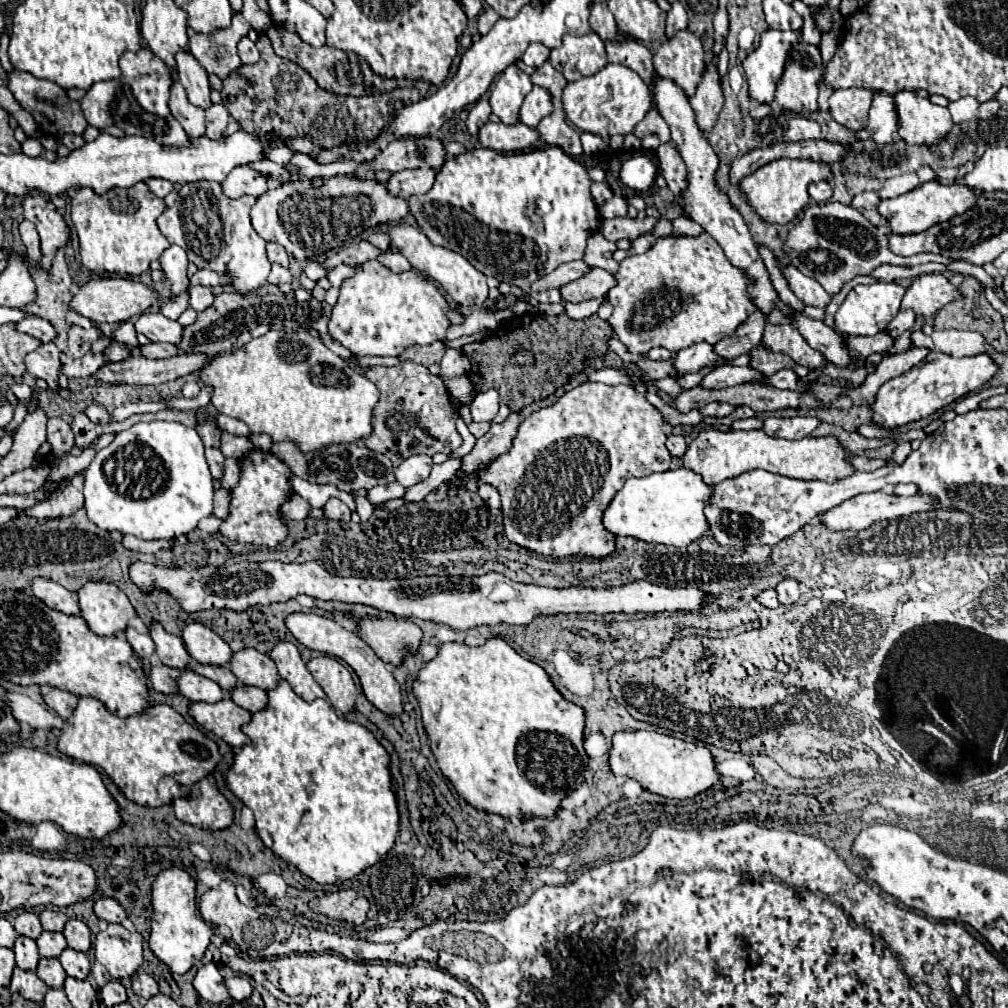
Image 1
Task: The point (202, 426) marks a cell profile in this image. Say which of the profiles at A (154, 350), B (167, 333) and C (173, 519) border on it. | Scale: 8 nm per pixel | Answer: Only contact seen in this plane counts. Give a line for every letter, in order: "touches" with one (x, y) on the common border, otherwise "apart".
A: apart
B: apart
C: touches (199, 437)

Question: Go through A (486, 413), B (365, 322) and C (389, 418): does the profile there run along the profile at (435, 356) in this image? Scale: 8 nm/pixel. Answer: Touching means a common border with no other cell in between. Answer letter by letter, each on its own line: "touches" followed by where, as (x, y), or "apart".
A: apart
B: touches (420, 344)
C: touches (414, 362)

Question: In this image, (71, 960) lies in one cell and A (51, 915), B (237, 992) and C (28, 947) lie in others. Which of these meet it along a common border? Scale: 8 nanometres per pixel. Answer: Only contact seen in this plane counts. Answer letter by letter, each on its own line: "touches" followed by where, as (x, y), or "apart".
A: apart
B: apart
C: apart

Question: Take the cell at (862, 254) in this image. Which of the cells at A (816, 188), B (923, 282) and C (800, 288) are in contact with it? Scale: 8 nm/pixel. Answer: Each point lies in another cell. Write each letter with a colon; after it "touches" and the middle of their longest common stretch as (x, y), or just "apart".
A: touches (821, 202)
B: apart
C: touches (811, 277)

